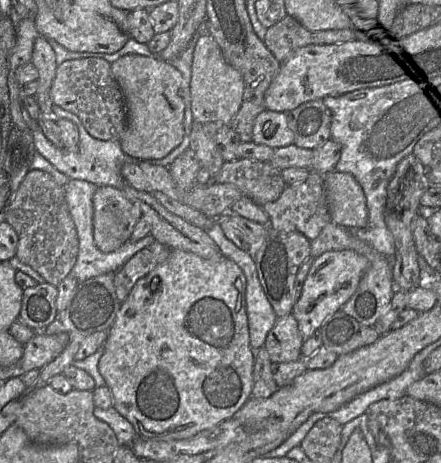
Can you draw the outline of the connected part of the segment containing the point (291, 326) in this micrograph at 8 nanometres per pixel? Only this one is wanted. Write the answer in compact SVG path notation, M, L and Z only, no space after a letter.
M289 313L278 317L268 332L264 347L272 363L291 362L301 358L301 346L305 338L294 316Z

